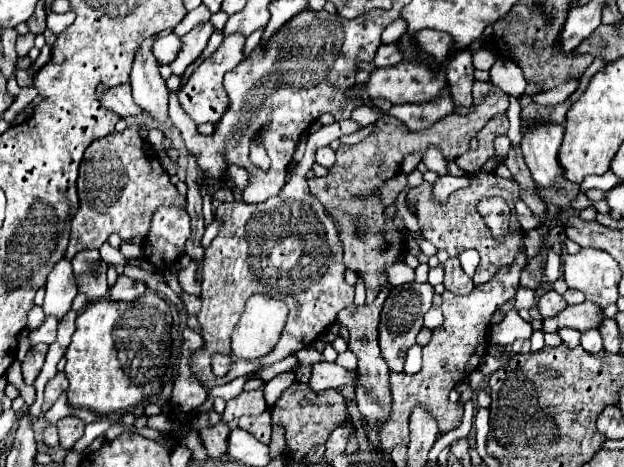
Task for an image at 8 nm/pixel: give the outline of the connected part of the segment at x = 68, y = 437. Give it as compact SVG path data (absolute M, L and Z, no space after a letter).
M66 416L58 420L58 436L60 436L60 446L70 450L84 434L84 422L76 416Z

